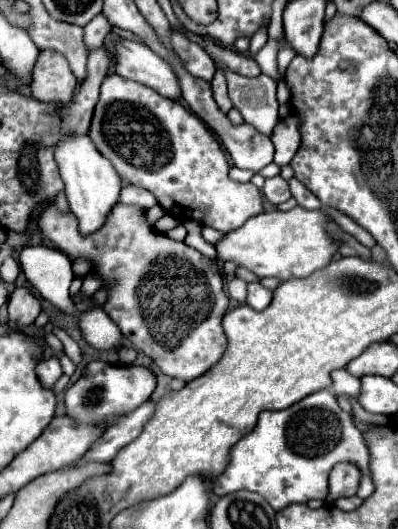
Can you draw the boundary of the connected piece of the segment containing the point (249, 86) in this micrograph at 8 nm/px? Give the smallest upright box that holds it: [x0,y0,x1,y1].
[215,59,279,137]

